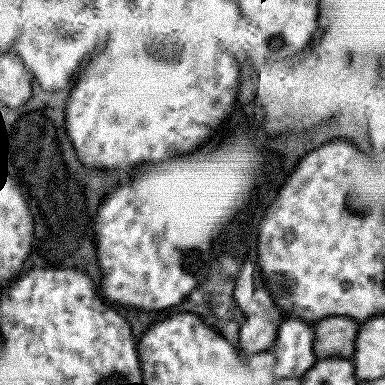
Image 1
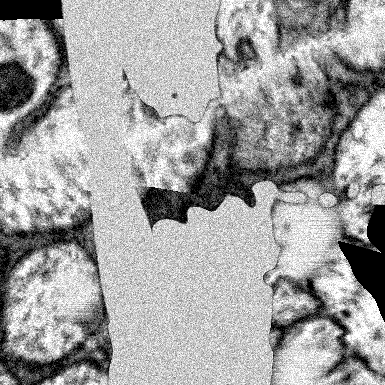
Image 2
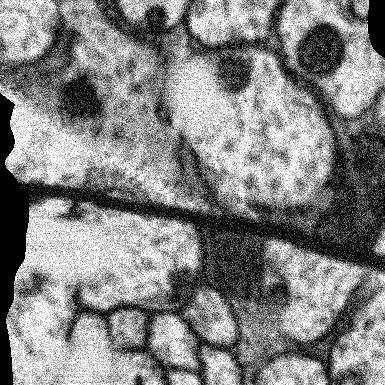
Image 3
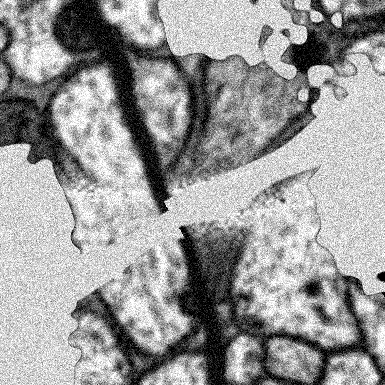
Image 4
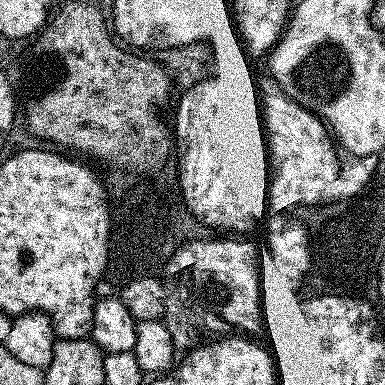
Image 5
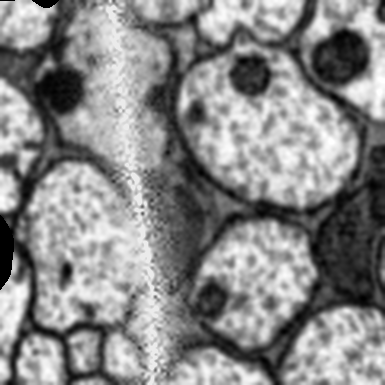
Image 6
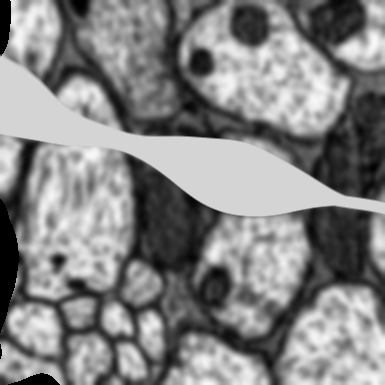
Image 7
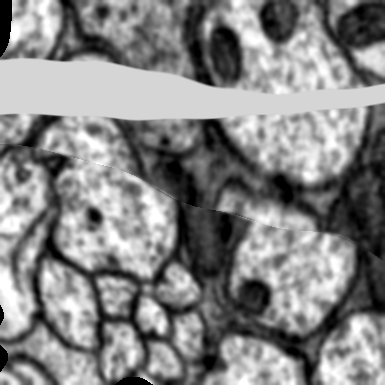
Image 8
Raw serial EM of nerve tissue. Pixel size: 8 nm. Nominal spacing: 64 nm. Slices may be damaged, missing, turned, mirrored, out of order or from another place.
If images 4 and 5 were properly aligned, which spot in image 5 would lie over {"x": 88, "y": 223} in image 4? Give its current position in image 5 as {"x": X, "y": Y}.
{"x": 284, "y": 250}

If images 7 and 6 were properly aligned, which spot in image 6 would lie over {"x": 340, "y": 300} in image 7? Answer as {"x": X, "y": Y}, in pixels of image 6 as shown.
{"x": 349, "y": 316}

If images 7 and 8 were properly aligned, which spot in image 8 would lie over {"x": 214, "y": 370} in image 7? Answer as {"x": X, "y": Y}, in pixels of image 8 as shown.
{"x": 260, "y": 375}

